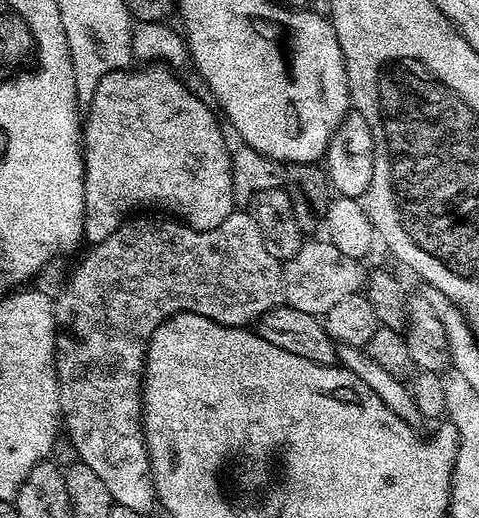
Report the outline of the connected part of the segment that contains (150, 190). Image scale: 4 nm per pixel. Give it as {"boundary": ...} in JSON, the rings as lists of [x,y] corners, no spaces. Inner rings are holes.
{"boundary":[[[146,63],[138,68],[142,69],[134,70],[134,67],[117,69],[108,75],[104,75],[104,79],[100,79],[100,83],[96,83],[96,95],[92,95],[90,104],[84,113],[84,124],[82,127],[84,231],[82,232],[82,237],[85,240],[90,240],[89,244],[91,246],[104,243],[104,239],[108,239],[108,235],[115,233],[122,226],[123,221],[127,220],[131,215],[137,214],[139,211],[150,211],[146,209],[163,209],[166,212],[163,214],[181,221],[183,225],[190,225],[200,231],[208,231],[212,227],[220,227],[220,223],[224,223],[224,219],[228,219],[228,215],[232,215],[236,211],[234,196],[232,195],[232,167],[230,166],[232,149],[225,145],[224,135],[222,134],[223,126],[220,124],[215,110],[213,108],[210,110],[178,78],[179,74],[171,69],[170,66],[161,63]]]}

